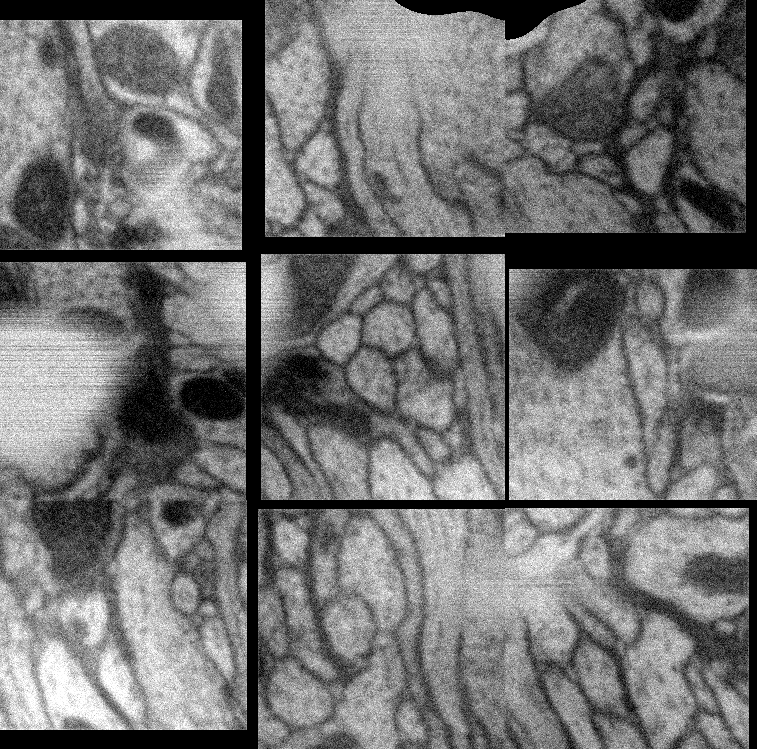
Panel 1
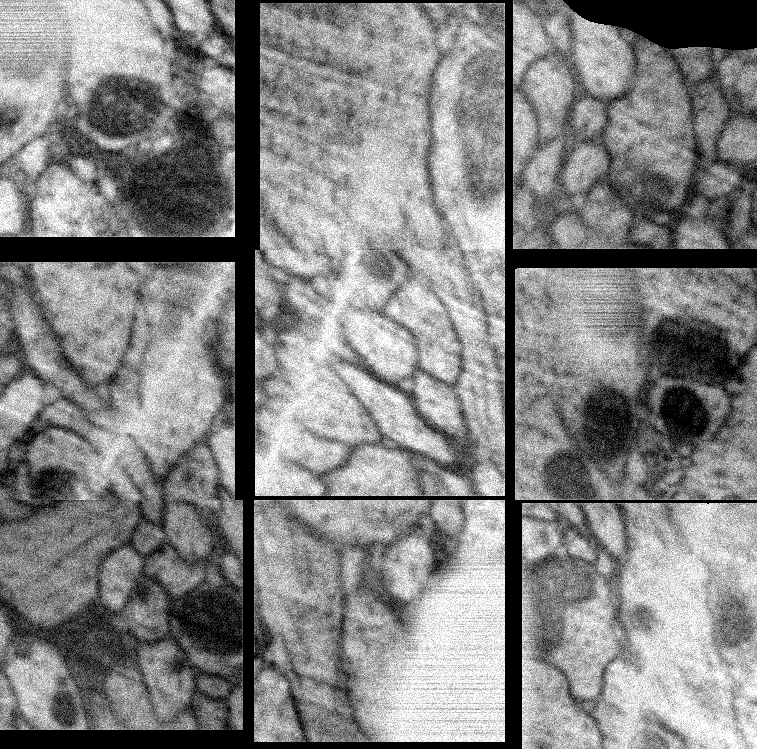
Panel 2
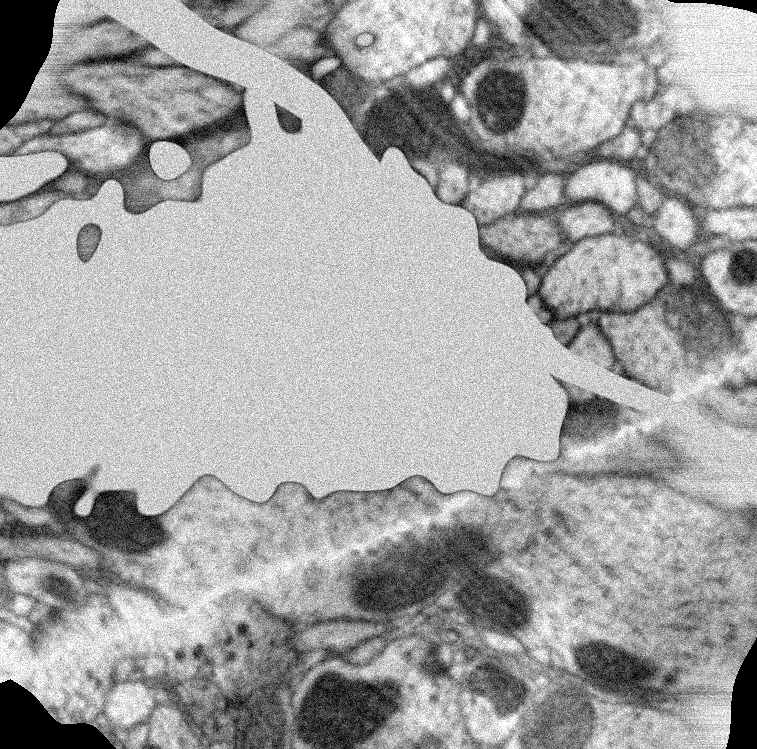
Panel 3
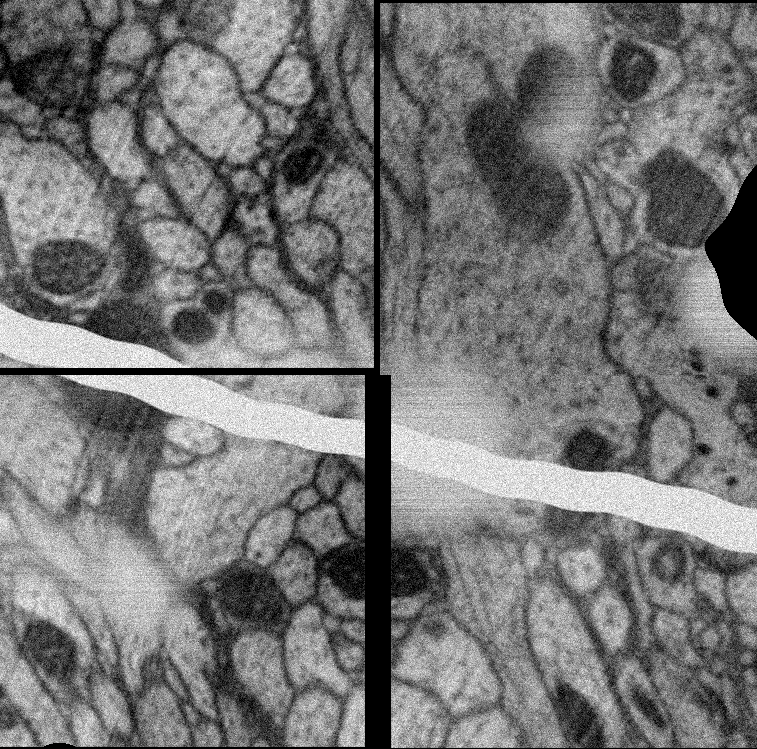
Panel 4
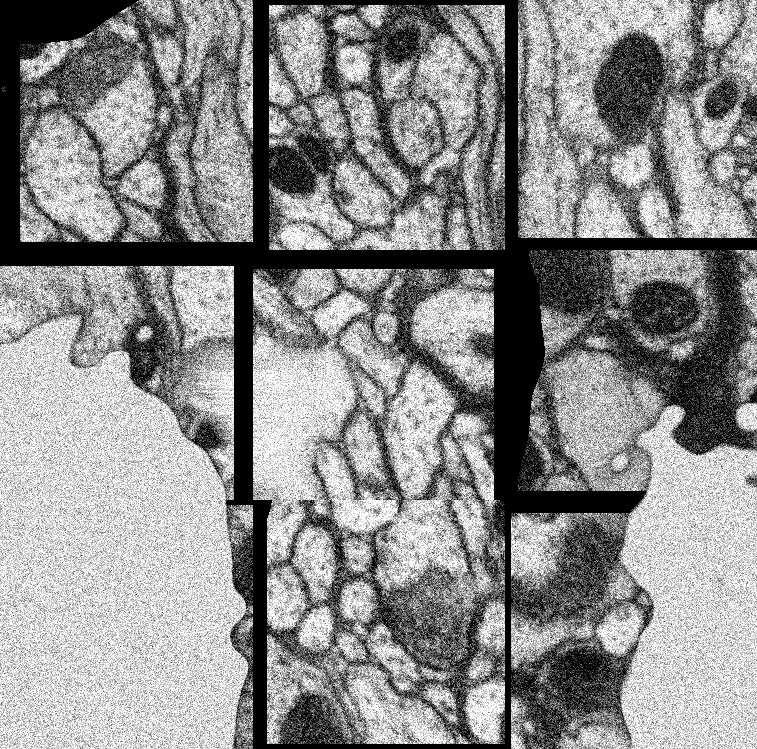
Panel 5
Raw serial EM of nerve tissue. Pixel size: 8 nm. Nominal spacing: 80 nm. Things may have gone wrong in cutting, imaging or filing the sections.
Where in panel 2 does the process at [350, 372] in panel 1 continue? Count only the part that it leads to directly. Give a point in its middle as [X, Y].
[148, 618]

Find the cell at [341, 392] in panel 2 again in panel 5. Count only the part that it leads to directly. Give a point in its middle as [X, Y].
[365, 201]

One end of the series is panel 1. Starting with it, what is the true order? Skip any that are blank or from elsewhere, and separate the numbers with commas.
1, 5, 3, 4, 2

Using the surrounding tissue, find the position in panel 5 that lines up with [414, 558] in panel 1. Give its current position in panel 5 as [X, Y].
[489, 78]

